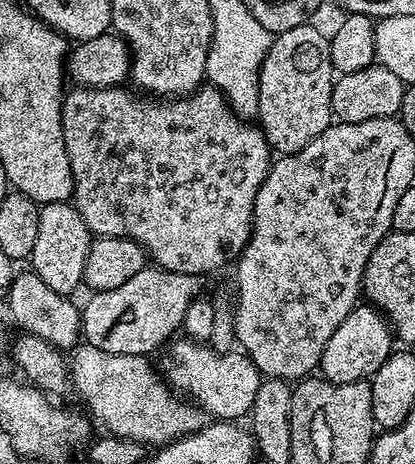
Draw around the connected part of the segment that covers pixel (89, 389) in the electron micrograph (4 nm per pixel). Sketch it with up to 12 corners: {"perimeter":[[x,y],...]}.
{"perimeter":[[85,343],[73,388],[109,434],[161,447],[205,425],[146,357]]}

